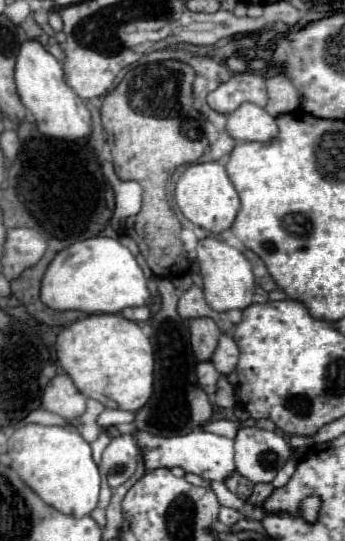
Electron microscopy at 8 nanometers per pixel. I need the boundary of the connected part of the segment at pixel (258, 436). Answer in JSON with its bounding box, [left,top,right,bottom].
[234,426,292,484]

